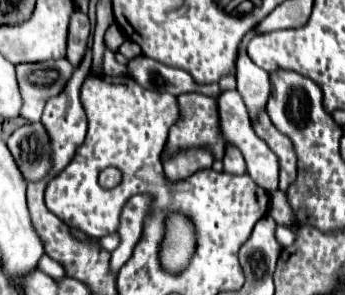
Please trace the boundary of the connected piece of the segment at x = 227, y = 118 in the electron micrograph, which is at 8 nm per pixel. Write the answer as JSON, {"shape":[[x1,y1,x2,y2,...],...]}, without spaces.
{"shape":[[223,91,217,99,219,103,219,117,221,117,221,131,225,135,225,139,229,139,231,145,239,147,241,153,245,155,245,163,247,163,247,173,249,177,265,191,273,193,277,191,277,183,279,183,279,163,277,157,273,155,273,151,253,133,251,129,251,121,249,121,249,113,245,111,245,103,239,95,239,91]]}

